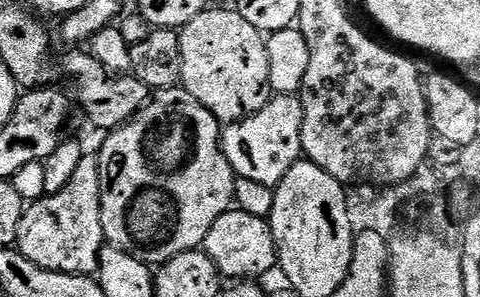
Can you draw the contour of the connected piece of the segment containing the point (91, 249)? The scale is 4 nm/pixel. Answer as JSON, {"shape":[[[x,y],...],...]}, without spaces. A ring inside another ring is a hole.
{"shape":[[[87,155],[75,175],[71,175],[67,187],[39,198],[26,208],[16,248],[41,269],[93,275],[98,272],[105,244],[101,222],[101,162],[96,156]]]}

